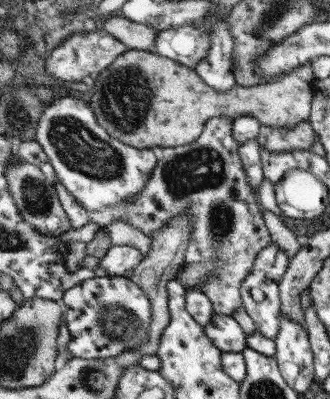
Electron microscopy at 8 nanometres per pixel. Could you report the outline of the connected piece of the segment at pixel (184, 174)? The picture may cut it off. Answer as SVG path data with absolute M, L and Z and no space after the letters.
M213 117L207 120L201 136L192 143L164 149L163 159L153 169L144 191L136 199L114 207L87 210L60 178L56 180L56 190L73 228L83 228L91 222L103 228L115 220L125 220L153 239L174 216L186 214L190 220L190 236L183 264L216 258L218 263L212 275L205 277L204 283L200 284L200 291L210 301L213 313L225 316L231 316L235 308L242 307L239 285L251 270L255 255L271 243L262 221L261 207L247 184L238 155L239 144L232 137L231 123L231 118Z

